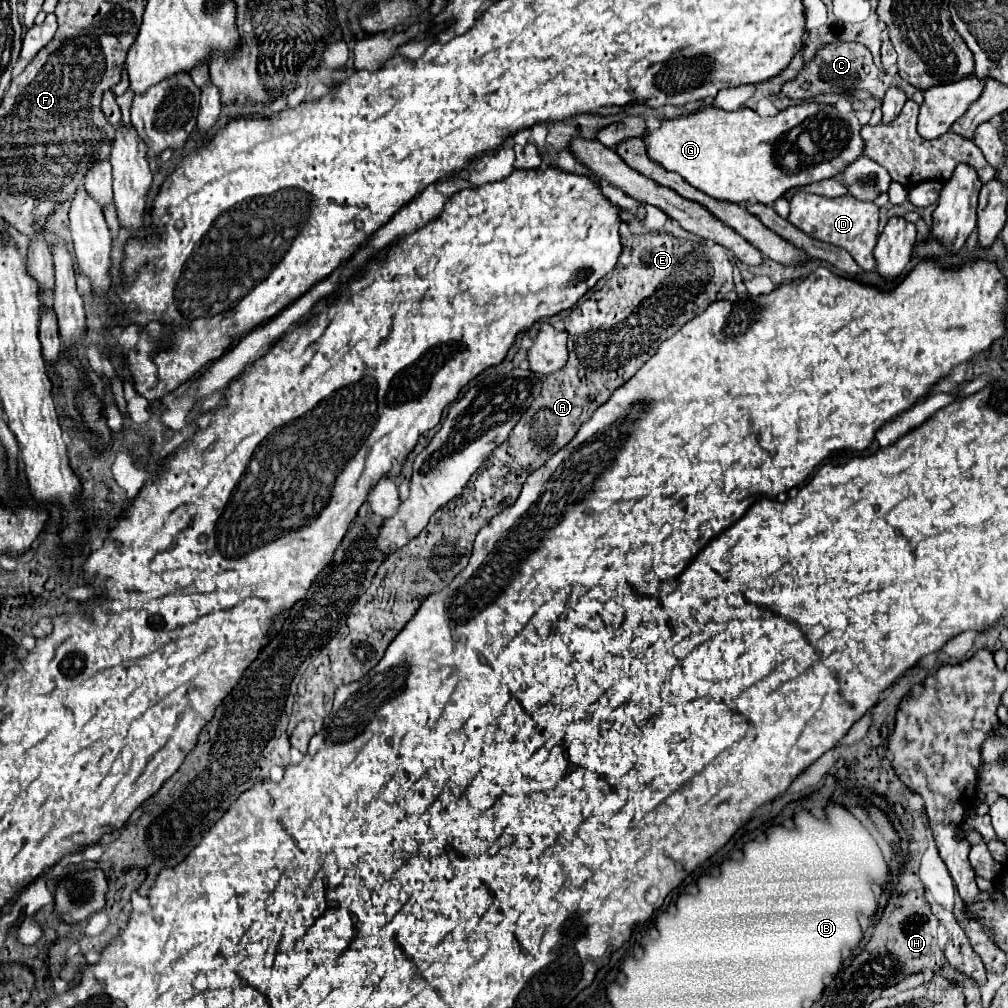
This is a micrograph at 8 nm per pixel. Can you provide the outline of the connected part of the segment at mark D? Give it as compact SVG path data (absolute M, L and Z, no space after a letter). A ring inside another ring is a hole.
M797 190L791 196L789 204L791 204L791 212L789 212L787 220L795 228L799 228L801 232L809 234L815 240L845 248L863 270L873 272L873 268L875 268L873 248L877 242L877 228L879 228L879 208L873 202L861 202L853 196L825 198L825 196L809 194L805 190Z

